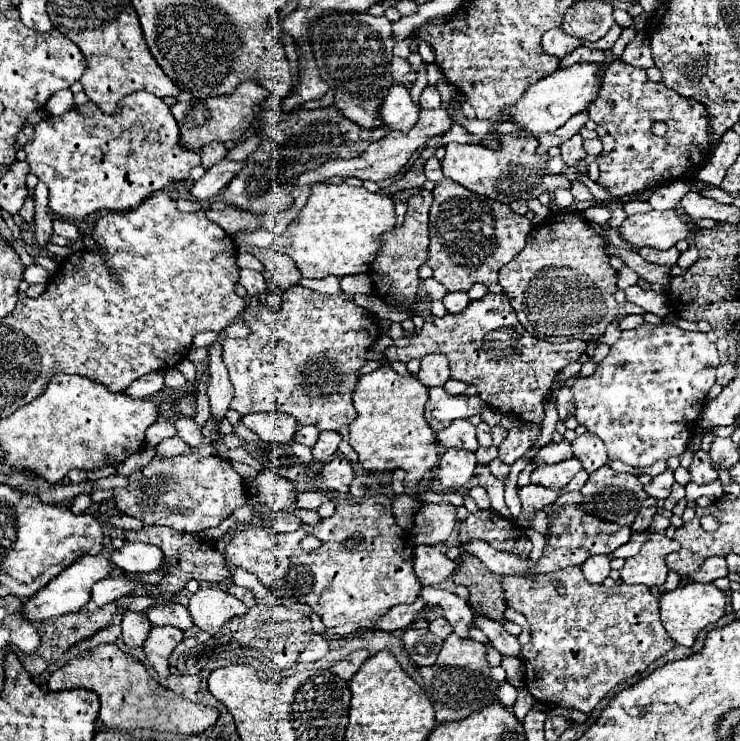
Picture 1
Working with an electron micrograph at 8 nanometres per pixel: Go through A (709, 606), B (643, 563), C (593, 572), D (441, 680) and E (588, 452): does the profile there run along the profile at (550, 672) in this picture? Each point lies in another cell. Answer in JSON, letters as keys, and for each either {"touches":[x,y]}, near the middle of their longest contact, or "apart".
{"A":{"touches":[663,624]},"B":{"touches":[636,583]},"C":{"touches":[586,578]},"D":"apart","E":"apart"}

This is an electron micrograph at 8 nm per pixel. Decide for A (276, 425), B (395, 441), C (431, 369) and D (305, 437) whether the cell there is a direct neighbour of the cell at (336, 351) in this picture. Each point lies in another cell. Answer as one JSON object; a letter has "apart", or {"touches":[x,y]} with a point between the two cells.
{"A":{"touches":[275,411]},"B":{"touches":[352,401]},"C":"apart","D":{"touches":[311,425]}}

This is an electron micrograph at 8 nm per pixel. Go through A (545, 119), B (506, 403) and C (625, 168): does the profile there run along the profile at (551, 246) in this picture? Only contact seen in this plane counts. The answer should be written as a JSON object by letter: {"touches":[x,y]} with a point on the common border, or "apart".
{"A":"apart","B":{"touches":[530,333]},"C":"apart"}

